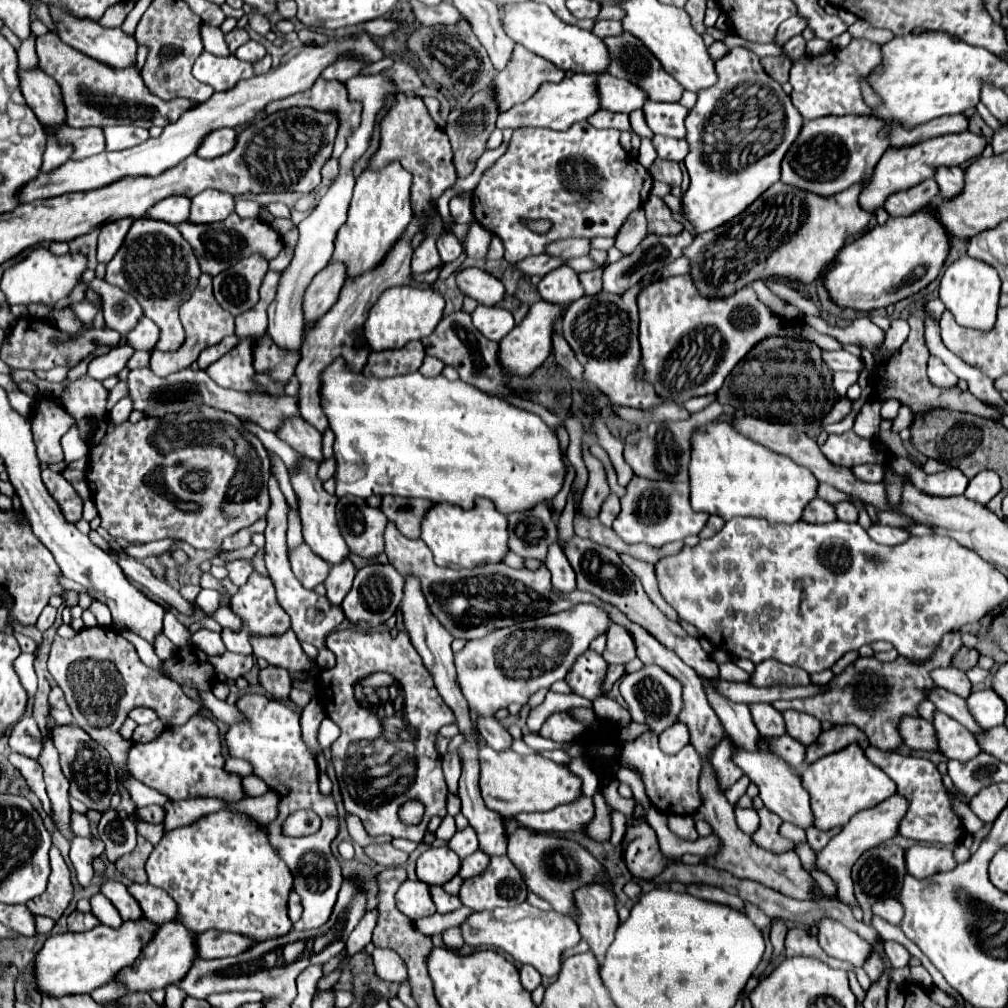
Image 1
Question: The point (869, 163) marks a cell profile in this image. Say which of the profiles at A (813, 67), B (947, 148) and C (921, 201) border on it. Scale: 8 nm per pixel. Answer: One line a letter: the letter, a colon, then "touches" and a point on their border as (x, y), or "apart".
A: touches (839, 115)
B: touches (876, 165)
C: apart

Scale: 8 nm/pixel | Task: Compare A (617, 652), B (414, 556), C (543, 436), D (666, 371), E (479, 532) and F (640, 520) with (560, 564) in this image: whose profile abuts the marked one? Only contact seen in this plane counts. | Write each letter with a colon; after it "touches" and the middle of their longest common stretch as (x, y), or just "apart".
A: apart
B: touches (553, 583)
C: apart
D: apart
E: apart
F: apart

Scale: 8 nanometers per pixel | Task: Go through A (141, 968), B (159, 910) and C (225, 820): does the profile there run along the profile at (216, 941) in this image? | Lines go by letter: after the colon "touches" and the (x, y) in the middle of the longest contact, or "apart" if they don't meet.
A: touches (196, 946)
B: apart
C: touches (228, 931)

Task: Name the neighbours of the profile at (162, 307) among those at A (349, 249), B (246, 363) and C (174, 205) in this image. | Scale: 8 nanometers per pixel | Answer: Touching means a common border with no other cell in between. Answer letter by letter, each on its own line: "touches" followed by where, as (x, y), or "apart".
A: apart
B: apart
C: touches (160, 220)

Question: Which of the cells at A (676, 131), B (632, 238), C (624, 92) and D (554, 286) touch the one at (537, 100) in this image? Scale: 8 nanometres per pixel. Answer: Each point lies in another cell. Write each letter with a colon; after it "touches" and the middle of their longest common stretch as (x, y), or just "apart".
A: apart
B: apart
C: touches (598, 91)
D: apart

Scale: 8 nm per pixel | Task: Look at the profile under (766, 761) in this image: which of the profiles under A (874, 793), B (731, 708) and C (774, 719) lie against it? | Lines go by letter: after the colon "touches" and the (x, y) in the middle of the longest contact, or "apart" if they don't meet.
A: touches (809, 797)
B: touches (743, 746)
C: touches (766, 736)

